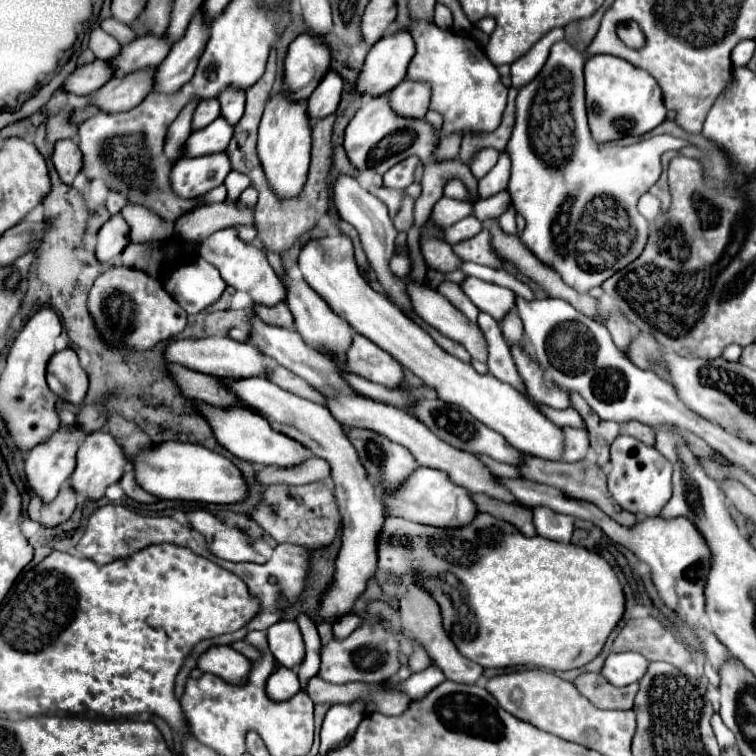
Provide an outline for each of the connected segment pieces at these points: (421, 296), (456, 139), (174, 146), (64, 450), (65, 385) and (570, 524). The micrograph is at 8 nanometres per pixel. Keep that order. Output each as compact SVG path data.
M410 282L406 284L406 296L410 298L414 312L422 316L424 322L438 328L444 336L460 342L472 358L486 362L488 350L482 330L460 310L456 310L438 290L432 290L420 282Z
M452 134L452 136L444 136L438 148L438 158L442 160L450 160L458 156L458 146L462 142L462 134Z
M192 98L192 100L184 106L184 110L178 114L178 118L174 120L174 124L168 128L164 154L166 154L170 160L176 160L176 158L180 156L178 150L180 150L180 146L186 142L186 138L188 138L190 132L192 132L190 122L192 122L192 114L194 114L198 102L200 102L198 98Z
M62 424L58 432L54 432L46 442L38 444L38 446L28 454L28 458L26 458L26 468L24 468L26 480L28 480L30 490L32 490L38 498L42 498L42 502L52 502L52 500L58 496L58 492L60 492L60 488L64 486L64 482L66 482L66 480L70 478L70 474L74 472L74 466L76 466L76 450L78 450L78 446L80 446L80 440L82 440L82 432L80 432L74 424L70 424L70 426Z
M72 348L56 352L48 362L46 374L50 390L72 404L80 404L88 392L88 376L82 370L78 356Z
M546 506L534 508L534 526L538 536L556 540L556 542L570 542L574 532L574 516L558 514Z

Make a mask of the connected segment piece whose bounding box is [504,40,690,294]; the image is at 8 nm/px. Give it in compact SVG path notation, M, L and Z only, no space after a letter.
M562 40L552 46L550 58L542 72L518 92L514 134L504 150L512 162L512 176L508 184L512 206L526 218L526 228L520 234L520 242L536 258L540 258L542 264L554 268L562 280L580 294L600 286L606 278L642 254L648 240L648 222L636 210L638 198L660 178L660 154L670 148L690 146L688 140L674 136L654 136L632 146L618 146L614 142L604 146L596 144L586 122L582 74L584 62L586 56L572 44Z

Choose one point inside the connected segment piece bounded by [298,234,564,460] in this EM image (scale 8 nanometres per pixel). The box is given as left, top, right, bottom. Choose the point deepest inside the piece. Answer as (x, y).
(327, 264)

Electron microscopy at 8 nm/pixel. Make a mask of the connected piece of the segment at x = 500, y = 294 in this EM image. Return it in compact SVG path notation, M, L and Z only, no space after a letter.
M466 278L460 282L460 288L482 312L488 312L494 320L500 320L506 312L510 312L510 308L514 308L514 292L502 286L494 286L478 278Z

